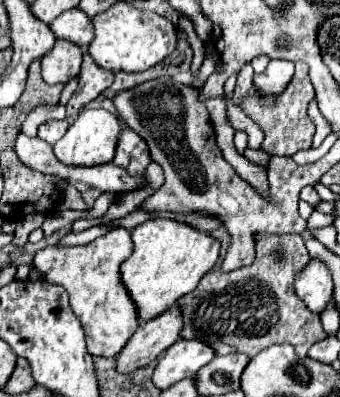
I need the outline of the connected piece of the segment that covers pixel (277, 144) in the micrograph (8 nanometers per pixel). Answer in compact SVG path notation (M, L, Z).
M298 61L296 63L296 73L294 73L292 81L278 95L262 95L254 87L252 77L254 77L252 65L246 63L246 67L242 67L238 71L236 89L232 93L232 103L238 105L266 133L264 143L262 143L262 149L266 153L270 153L270 155L280 155L280 157L292 157L296 151L308 149L312 145L312 137L314 137L314 123L308 117L308 105L310 105L310 101L316 95L314 85L312 85L312 81L308 77L308 67L302 61Z

